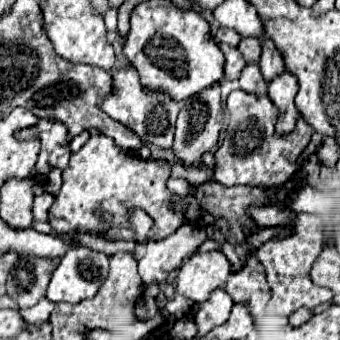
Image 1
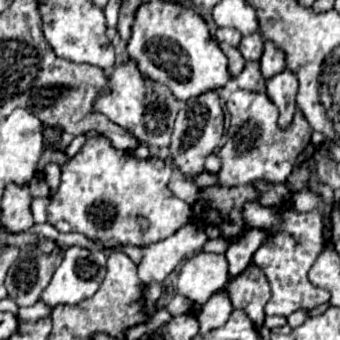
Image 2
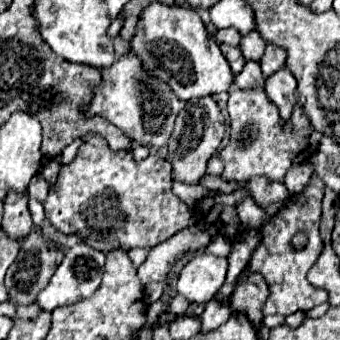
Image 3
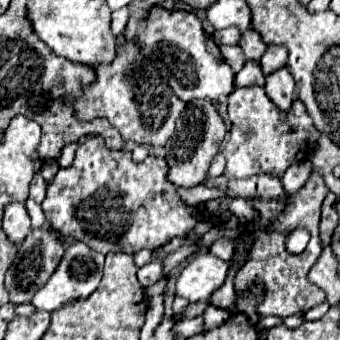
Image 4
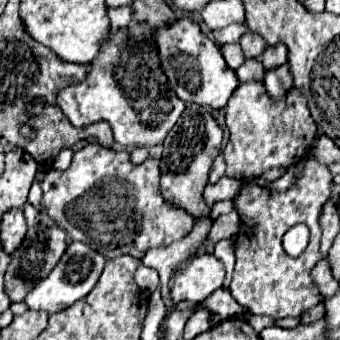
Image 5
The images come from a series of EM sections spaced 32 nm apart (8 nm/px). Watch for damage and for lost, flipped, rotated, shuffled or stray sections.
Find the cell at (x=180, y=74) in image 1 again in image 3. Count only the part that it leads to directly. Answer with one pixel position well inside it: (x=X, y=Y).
(x=172, y=42)

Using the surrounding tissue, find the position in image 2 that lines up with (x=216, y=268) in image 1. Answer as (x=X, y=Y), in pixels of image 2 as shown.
(x=216, y=268)

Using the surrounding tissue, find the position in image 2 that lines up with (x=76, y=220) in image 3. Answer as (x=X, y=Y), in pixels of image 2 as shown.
(x=76, y=220)

